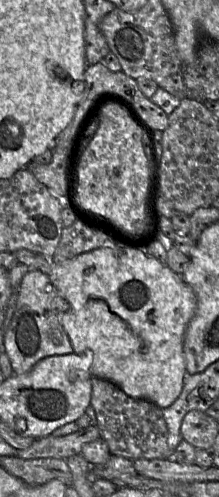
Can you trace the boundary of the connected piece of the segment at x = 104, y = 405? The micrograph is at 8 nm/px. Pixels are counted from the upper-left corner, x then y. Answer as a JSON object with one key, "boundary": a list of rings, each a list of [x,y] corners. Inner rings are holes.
{"boundary":[[[92,377],[91,383],[92,395],[90,406],[95,410],[101,438],[108,444],[112,455],[127,459],[169,459],[172,456],[175,450],[172,450],[168,444],[169,434],[163,417],[163,409],[149,401],[131,397],[116,384],[99,377]]]}

